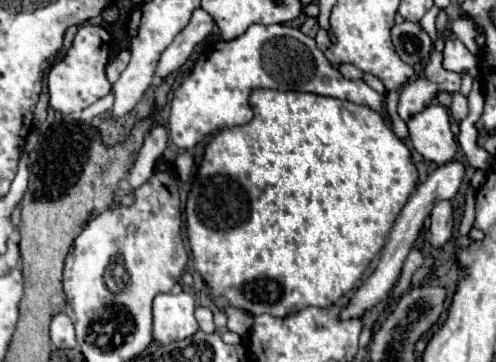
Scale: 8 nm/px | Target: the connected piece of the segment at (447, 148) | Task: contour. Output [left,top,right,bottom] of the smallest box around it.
[407,105,457,165]

